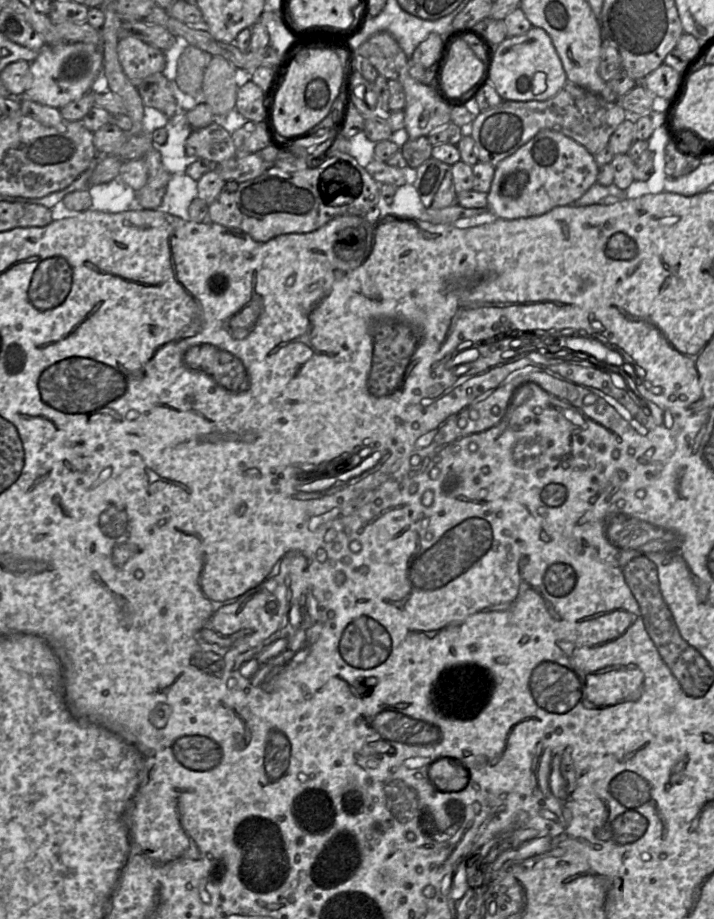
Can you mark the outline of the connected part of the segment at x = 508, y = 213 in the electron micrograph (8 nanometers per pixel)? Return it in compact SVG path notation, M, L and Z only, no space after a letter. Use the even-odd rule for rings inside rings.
M541 130L515 153L495 166L485 210L497 218L508 220L542 215L580 198L597 182L598 169L594 156L582 145L560 132ZM515 171L527 172L528 182L519 196L503 196L500 191L503 179Z

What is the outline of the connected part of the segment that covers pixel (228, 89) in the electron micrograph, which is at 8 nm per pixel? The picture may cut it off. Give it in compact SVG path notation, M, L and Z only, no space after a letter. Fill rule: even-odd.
M211 55L205 68L202 90L205 103L211 107L215 116L225 115L235 108L238 90L235 80L236 68L220 55Z

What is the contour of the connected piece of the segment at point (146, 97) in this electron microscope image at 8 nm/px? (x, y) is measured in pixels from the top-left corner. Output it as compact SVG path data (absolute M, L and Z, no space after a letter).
M163 72L155 73L137 84L136 89L146 107L151 107L164 113L168 103L175 103L172 83Z

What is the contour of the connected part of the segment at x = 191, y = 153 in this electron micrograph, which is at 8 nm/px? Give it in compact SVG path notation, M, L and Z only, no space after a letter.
M216 122L193 129L185 142L189 158L204 158L214 163L224 162L236 155L231 134Z

